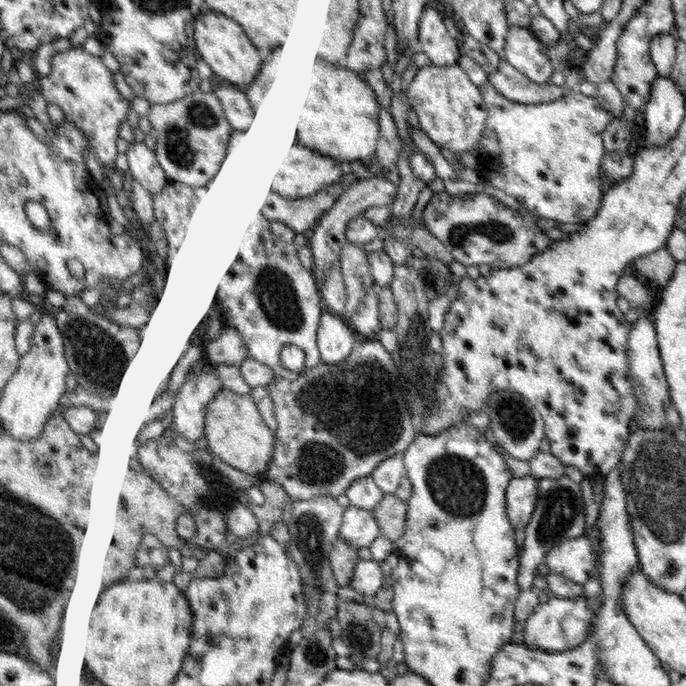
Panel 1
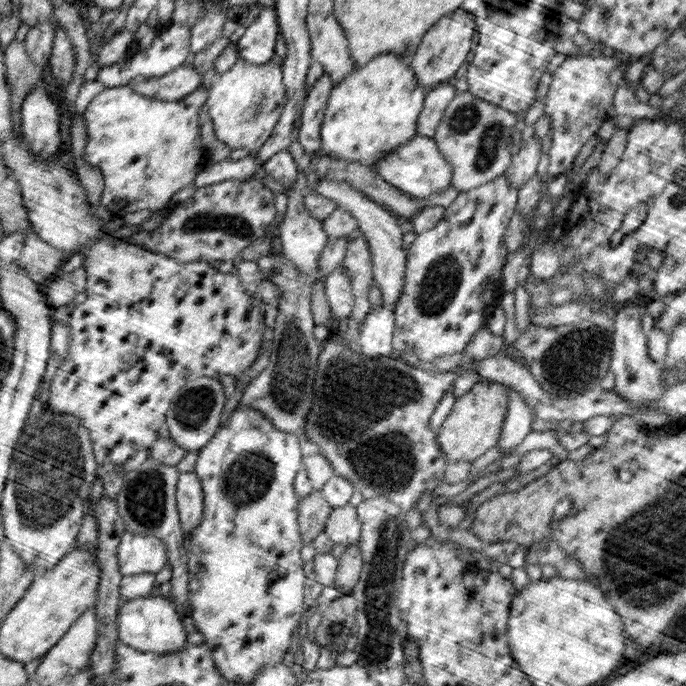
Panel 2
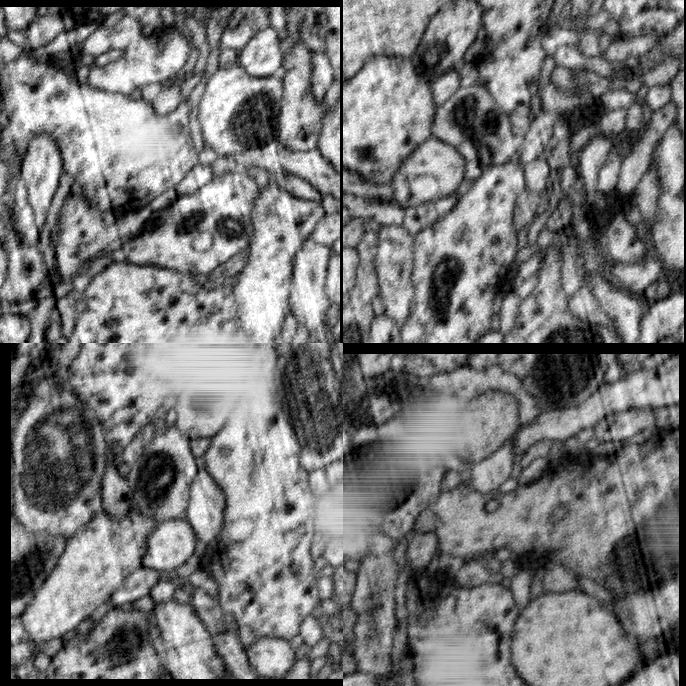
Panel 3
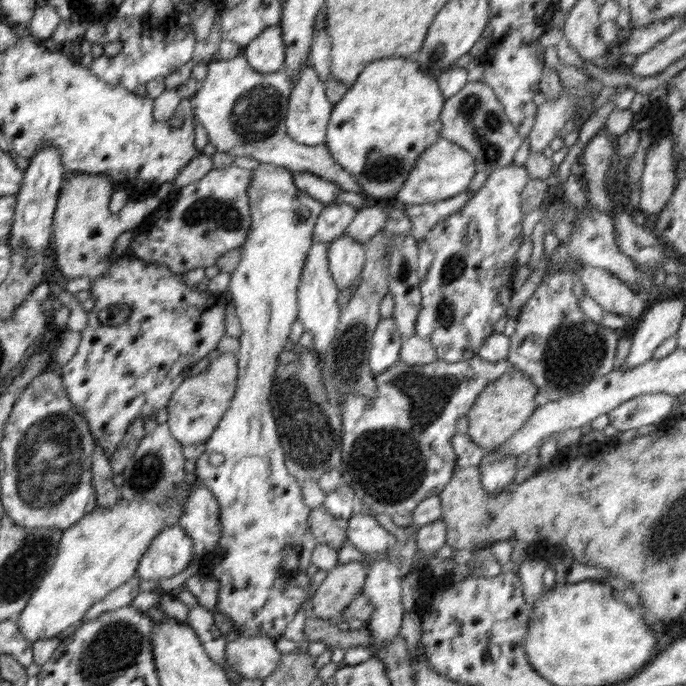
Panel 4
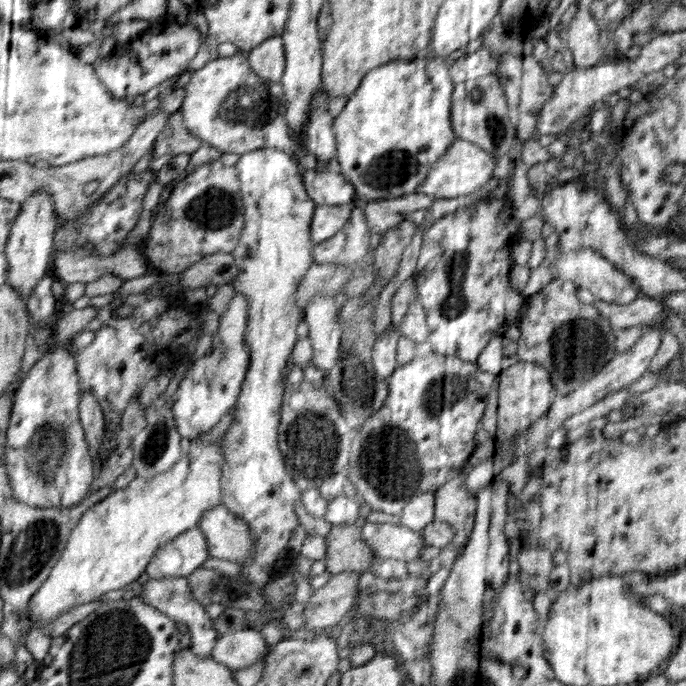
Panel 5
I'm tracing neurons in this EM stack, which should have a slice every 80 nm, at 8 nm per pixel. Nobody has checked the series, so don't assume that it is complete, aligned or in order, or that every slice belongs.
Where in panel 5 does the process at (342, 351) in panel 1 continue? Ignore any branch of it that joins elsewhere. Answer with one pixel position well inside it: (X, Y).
(385, 362)

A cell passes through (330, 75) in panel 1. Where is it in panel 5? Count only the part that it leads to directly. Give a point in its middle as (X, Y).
(395, 127)

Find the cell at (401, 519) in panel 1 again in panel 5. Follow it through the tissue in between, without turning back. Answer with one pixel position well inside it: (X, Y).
(345, 550)

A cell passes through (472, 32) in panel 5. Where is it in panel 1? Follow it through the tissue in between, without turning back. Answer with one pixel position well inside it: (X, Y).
(222, 44)

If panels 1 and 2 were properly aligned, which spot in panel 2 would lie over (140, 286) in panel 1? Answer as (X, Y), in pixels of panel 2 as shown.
(528, 292)

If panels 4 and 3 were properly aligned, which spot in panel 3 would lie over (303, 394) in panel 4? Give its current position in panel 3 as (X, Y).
(313, 387)

